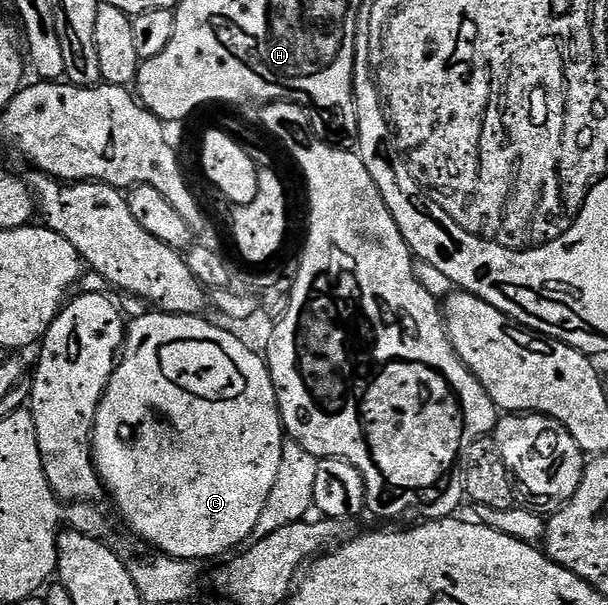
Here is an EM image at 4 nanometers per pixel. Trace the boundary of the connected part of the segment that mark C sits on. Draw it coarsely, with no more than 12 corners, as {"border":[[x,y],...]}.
{"border":[[130,319],[91,453],[139,538],[254,535],[285,441],[264,355]]}

